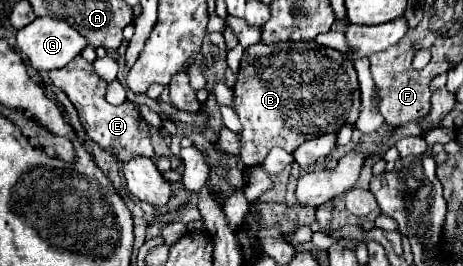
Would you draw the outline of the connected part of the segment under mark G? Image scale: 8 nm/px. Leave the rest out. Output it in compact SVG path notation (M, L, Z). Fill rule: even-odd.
M35 18L17 32L17 46L37 70L55 70L69 64L89 42L65 20Z

